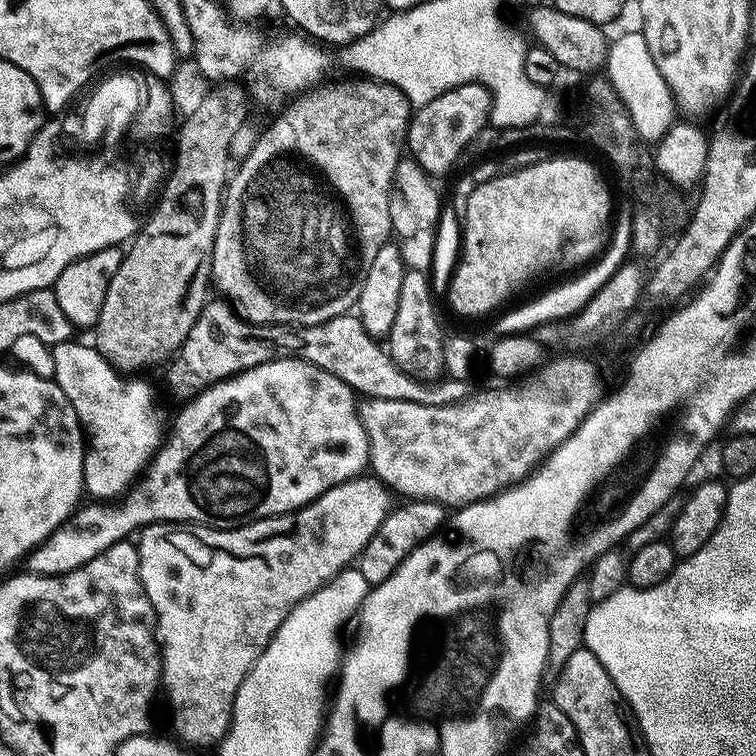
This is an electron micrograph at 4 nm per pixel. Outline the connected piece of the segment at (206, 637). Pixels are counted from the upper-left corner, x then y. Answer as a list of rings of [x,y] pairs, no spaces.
[[[311,500],[304,508],[298,508],[295,512],[283,512],[280,516],[267,516],[261,520],[253,520],[251,524],[242,524],[234,528],[213,528],[211,526],[197,526],[187,522],[157,522],[147,525],[139,533],[138,547],[140,550],[140,562],[138,571],[140,581],[144,587],[144,596],[151,602],[152,609],[156,615],[156,627],[154,629],[160,646],[160,678],[162,681],[162,692],[168,695],[168,708],[172,711],[172,728],[177,732],[179,743],[184,746],[190,744],[201,744],[208,748],[219,745],[228,733],[232,725],[232,707],[234,698],[238,694],[238,686],[246,678],[246,674],[254,666],[257,658],[264,653],[265,648],[272,641],[272,636],[282,626],[282,622],[294,610],[294,606],[301,604],[310,594],[314,594],[324,584],[330,583],[338,573],[343,572],[360,555],[360,544],[364,540],[370,542],[368,528],[356,528],[340,508],[324,508],[324,504],[318,504]]]

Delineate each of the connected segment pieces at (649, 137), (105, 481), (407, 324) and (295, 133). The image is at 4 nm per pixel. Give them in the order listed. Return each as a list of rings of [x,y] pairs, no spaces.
[[[643,31],[624,32],[609,43],[606,77],[626,106],[632,119],[632,128],[638,130],[645,142],[658,142],[677,123],[678,101],[658,66],[654,66],[654,58],[650,58],[650,46],[646,46]]]
[[[69,338],[61,344],[51,345],[52,372],[56,384],[70,398],[74,414],[80,420],[80,427],[86,437],[84,454],[84,490],[93,501],[116,502],[141,479],[142,473],[151,464],[166,439],[164,416],[152,397],[152,388],[136,374],[125,374],[114,367],[91,343],[75,344]]]
[[[409,267],[402,278],[402,291],[398,294],[398,314],[394,314],[392,328],[386,337],[386,348],[392,361],[411,376],[435,379],[444,367],[444,340],[440,336],[440,324],[436,321],[436,304],[427,271]]]
[[[348,78],[345,84],[334,84],[330,88],[325,86],[317,87],[307,94],[301,95],[293,99],[291,103],[283,109],[284,113],[261,134],[256,140],[256,145],[248,152],[248,157],[240,164],[240,169],[235,169],[234,176],[244,183],[244,193],[240,196],[240,224],[244,227],[244,248],[248,251],[248,264],[252,268],[220,268],[220,266],[213,267],[211,283],[214,285],[221,297],[234,309],[237,316],[241,320],[250,324],[287,324],[289,326],[299,326],[302,324],[321,324],[335,316],[345,315],[349,310],[357,307],[360,295],[362,294],[362,286],[366,282],[366,274],[370,270],[370,266],[374,263],[374,258],[378,254],[378,250],[382,250],[382,246],[389,243],[390,237],[393,235],[392,223],[390,222],[390,194],[392,193],[392,179],[394,178],[394,170],[398,166],[398,162],[402,158],[402,149],[406,144],[406,137],[408,134],[408,123],[411,122],[414,115],[413,105],[409,104],[406,94],[402,94],[402,90],[398,90],[389,84],[383,84],[381,80],[374,80],[371,78]]]

